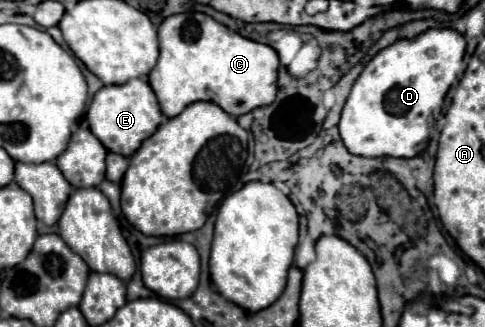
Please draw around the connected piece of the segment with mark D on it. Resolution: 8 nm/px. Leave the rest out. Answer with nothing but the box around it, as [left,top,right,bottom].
[340,29,466,157]

